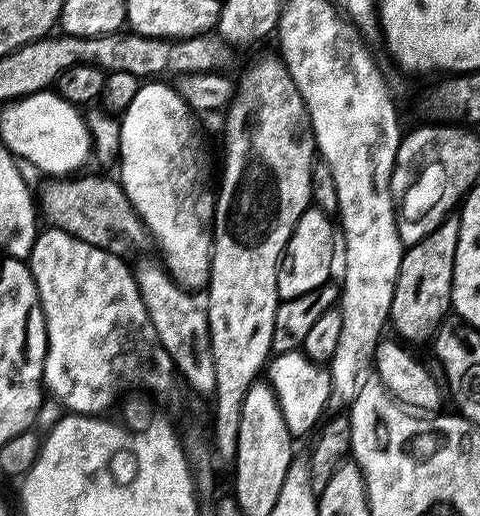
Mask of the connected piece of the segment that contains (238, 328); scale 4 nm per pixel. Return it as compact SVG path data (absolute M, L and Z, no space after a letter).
M282 57L259 58L240 78L237 78L237 89L235 97L231 99L227 114L227 151L223 154L223 183L217 186L217 201L215 204L215 216L213 219L213 245L211 248L211 279L207 281L205 287L205 305L207 308L207 319L209 320L209 332L211 333L211 343L213 344L213 366L217 368L217 384L213 401L215 401L215 422L213 420L213 437L211 440L212 456L216 467L234 467L235 457L237 456L237 431L241 428L241 404L245 400L245 392L252 384L264 373L273 351L271 341L273 340L274 317L277 315L279 303L281 301L277 292L277 272L279 271L279 261L283 258L285 248L289 244L289 236L293 236L293 228L297 220L312 205L311 201L311 170L317 161L317 147L315 145L315 133L311 127L311 117L307 111L305 100L293 84L293 76L289 76L287 66L283 63Z

